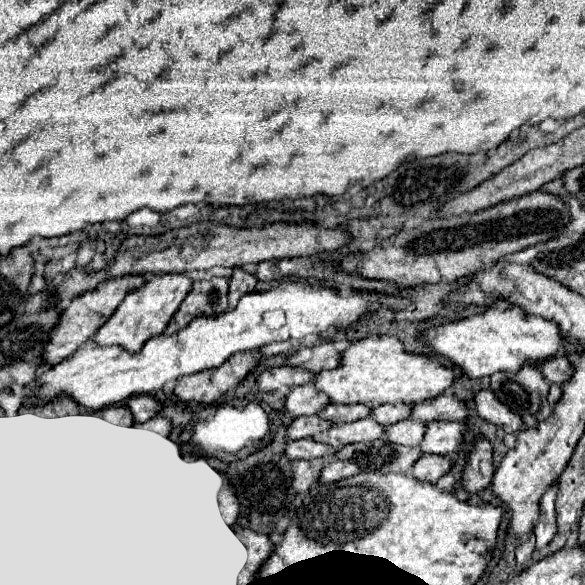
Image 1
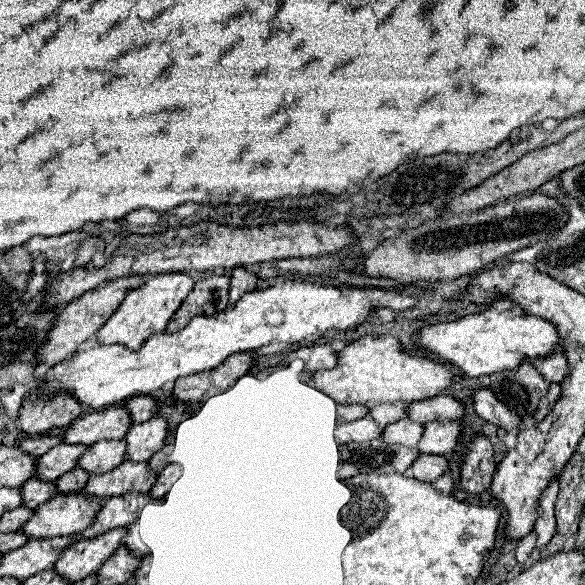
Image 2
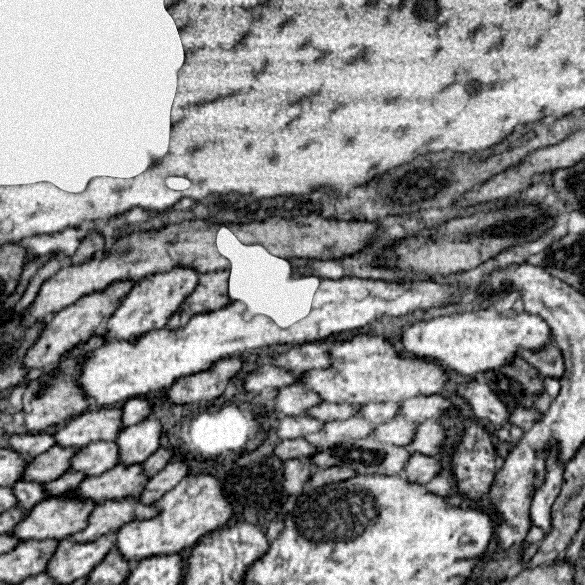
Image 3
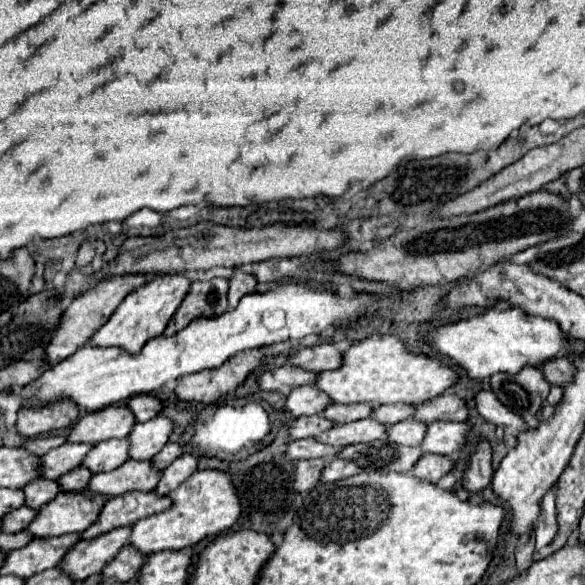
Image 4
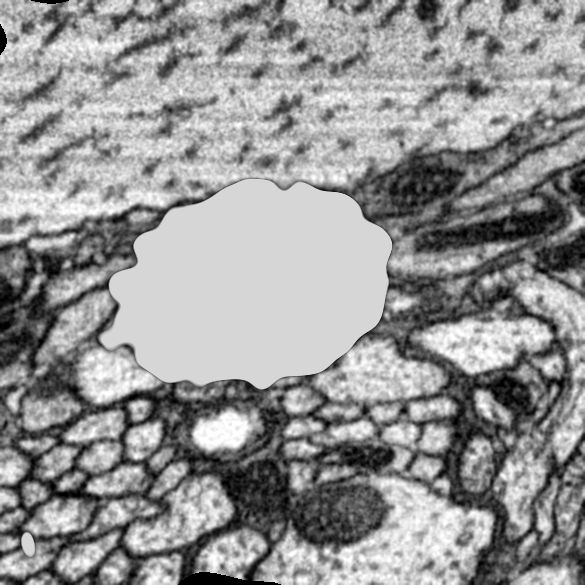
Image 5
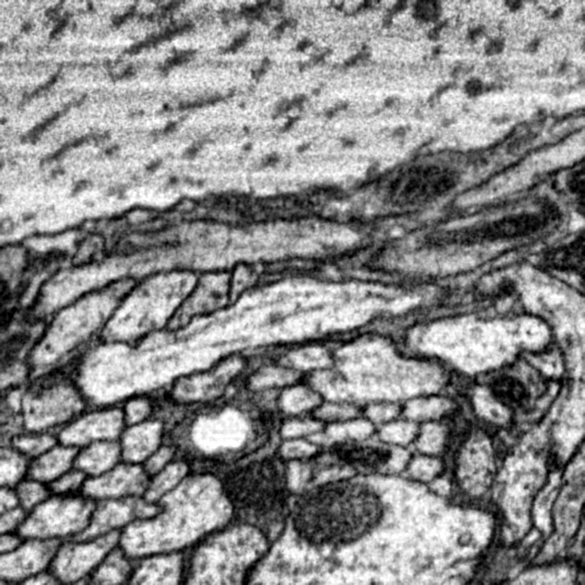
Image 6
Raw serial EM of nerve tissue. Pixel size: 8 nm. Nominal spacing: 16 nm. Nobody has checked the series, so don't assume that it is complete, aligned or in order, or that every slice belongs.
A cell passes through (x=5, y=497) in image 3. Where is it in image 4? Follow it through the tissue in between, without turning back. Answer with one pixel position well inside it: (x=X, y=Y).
(x=0, y=501)

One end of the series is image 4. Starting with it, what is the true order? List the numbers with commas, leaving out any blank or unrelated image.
4, 1, 2, 5, 6, 3

